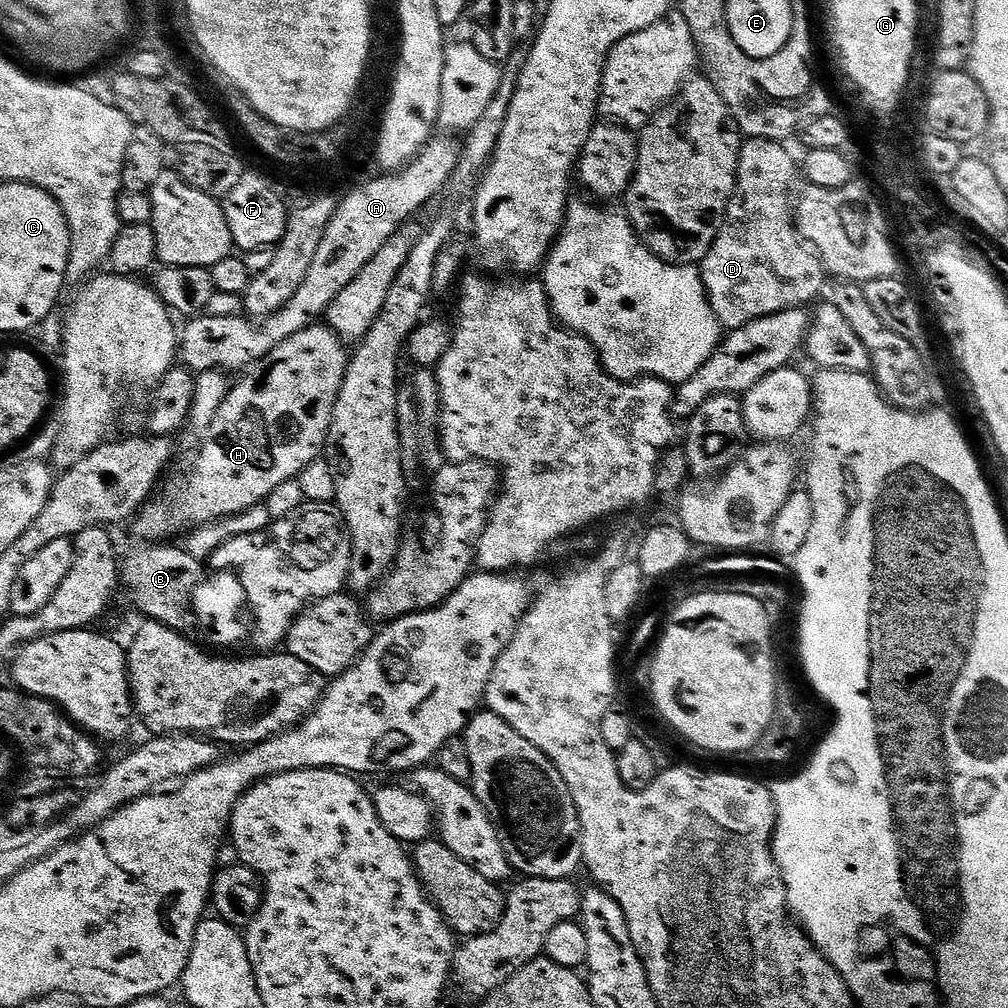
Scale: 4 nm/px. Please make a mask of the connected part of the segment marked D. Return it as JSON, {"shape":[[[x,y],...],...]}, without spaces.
{"shape":[[[745,139],[743,141],[740,150],[740,165],[736,171],[736,189],[732,195],[732,201],[728,203],[728,214],[724,218],[724,225],[720,227],[720,233],[715,236],[715,242],[712,243],[711,250],[704,255],[704,259],[701,260],[700,263],[704,291],[708,297],[708,302],[714,310],[717,320],[728,330],[741,328],[763,316],[776,316],[782,310],[802,308],[811,305],[811,300],[824,288],[824,268],[819,264],[821,261],[818,259],[817,253],[813,251],[811,247],[806,246],[801,233],[798,231],[797,225],[794,223],[794,216],[792,220],[794,200],[792,204],[792,200],[788,195],[792,192],[792,179],[795,178],[796,172],[798,176],[798,164],[797,161],[796,164],[792,161],[792,156],[786,149],[788,148],[785,147],[783,143],[776,143],[774,141],[753,139]]]}

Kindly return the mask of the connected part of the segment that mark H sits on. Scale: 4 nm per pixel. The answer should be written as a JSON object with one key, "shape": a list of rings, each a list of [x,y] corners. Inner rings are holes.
{"shape":[[[317,322],[294,334],[272,351],[271,359],[280,360],[265,376],[255,380],[248,376],[232,389],[227,389],[221,408],[203,433],[204,445],[200,457],[192,464],[188,476],[176,480],[165,490],[165,500],[153,499],[144,505],[135,517],[136,532],[144,542],[168,542],[171,536],[180,536],[191,528],[212,524],[223,516],[236,516],[248,512],[255,504],[263,505],[268,495],[288,480],[295,480],[310,462],[321,459],[328,443],[328,431],[334,414],[336,399],[344,381],[344,372],[350,359],[344,341],[332,333],[331,328]]]}

